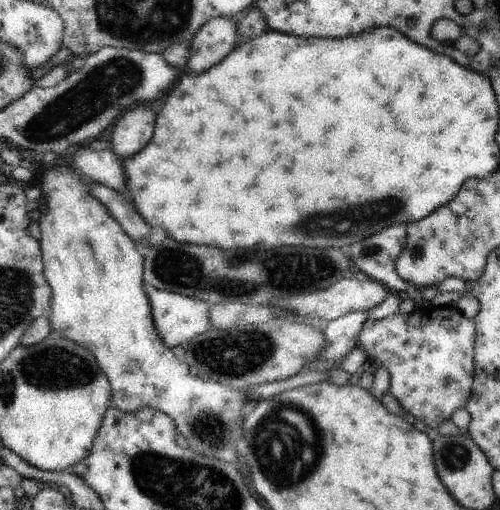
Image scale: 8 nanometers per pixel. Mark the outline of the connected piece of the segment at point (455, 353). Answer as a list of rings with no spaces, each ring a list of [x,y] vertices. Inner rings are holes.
[[[430,303],[430,306],[415,306],[415,310],[406,316],[406,314],[402,314],[402,312],[397,312],[396,314],[389,315],[384,319],[370,319],[364,326],[362,326],[362,332],[360,332],[360,340],[356,340],[359,342],[357,345],[360,350],[364,350],[366,356],[371,361],[376,360],[382,368],[386,368],[390,372],[390,388],[389,392],[396,398],[398,404],[406,410],[407,413],[412,414],[414,418],[418,418],[418,420],[422,420],[428,428],[439,428],[439,426],[452,418],[452,415],[457,410],[462,410],[462,408],[466,408],[468,399],[470,398],[471,388],[474,382],[475,375],[475,366],[474,366],[474,343],[475,343],[475,326],[472,319],[467,318],[460,312],[458,307],[448,307],[448,306],[433,306]]]

